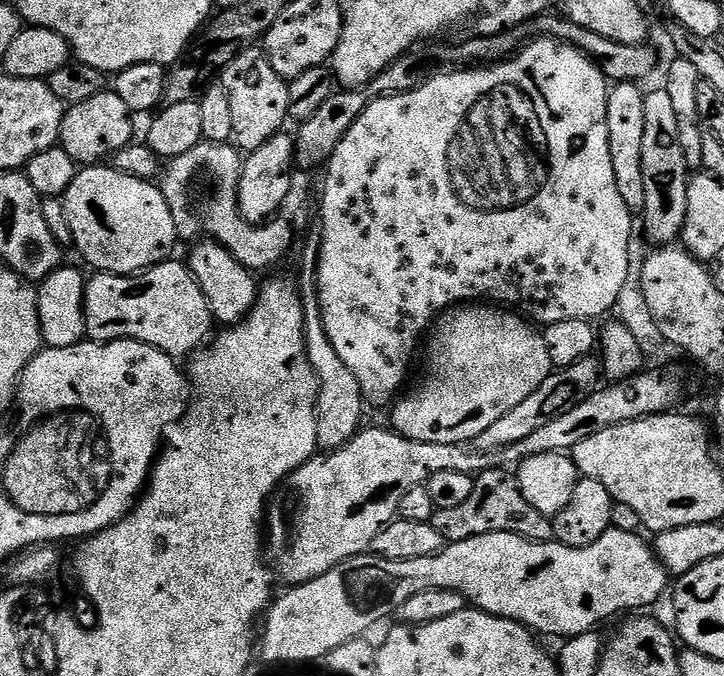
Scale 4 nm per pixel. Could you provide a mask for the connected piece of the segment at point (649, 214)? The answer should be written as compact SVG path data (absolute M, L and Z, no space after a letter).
M665 90L645 95L646 134L642 134L642 178L646 178L646 202L642 219L653 245L668 246L681 235L686 222L686 194L690 173L678 139L677 117Z

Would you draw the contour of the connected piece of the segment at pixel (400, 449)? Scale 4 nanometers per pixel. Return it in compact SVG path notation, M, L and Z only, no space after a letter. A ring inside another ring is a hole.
M391 427L368 428L356 433L353 440L336 452L317 454L301 468L288 475L278 494L273 495L266 513L266 552L275 575L285 580L285 585L305 584L355 556L363 556L371 549L374 538L391 520L397 519L406 490L419 484L427 485L434 474L442 470L458 470L472 476L493 467L491 455L469 450L462 444L435 444L414 442L399 436Z

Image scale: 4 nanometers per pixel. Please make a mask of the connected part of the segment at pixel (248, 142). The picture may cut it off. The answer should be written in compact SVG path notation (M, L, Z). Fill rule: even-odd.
M260 46L248 48L242 54L234 57L222 69L222 76L224 76L222 86L230 98L234 125L231 143L244 154L258 150L258 146L262 146L262 142L270 142L270 138L277 136L289 123L289 81L283 80L274 70L274 66L270 66L268 55Z

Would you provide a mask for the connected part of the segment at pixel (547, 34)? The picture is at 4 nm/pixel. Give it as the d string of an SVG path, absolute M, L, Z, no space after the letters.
M545 14L538 17L537 20L531 20L529 24L521 24L519 28L514 28L510 32L503 32L497 36L472 36L467 38L468 40L462 41L461 44L440 44L433 52L417 51L415 54L405 54L390 66L386 66L386 70L382 70L382 74L378 74L372 79L370 91L373 93L371 95L379 98L381 96L406 94L417 88L419 84L423 84L437 69L463 70L473 66L491 66L501 60L509 59L521 45L531 41L533 37L563 40L566 44L580 48L585 55L595 60L597 66L602 70L604 79L616 84L644 82L644 79L656 68L656 52L654 49L648 48L647 43L626 46L622 42L602 38L602 34L594 34L574 22L565 20L563 15Z

